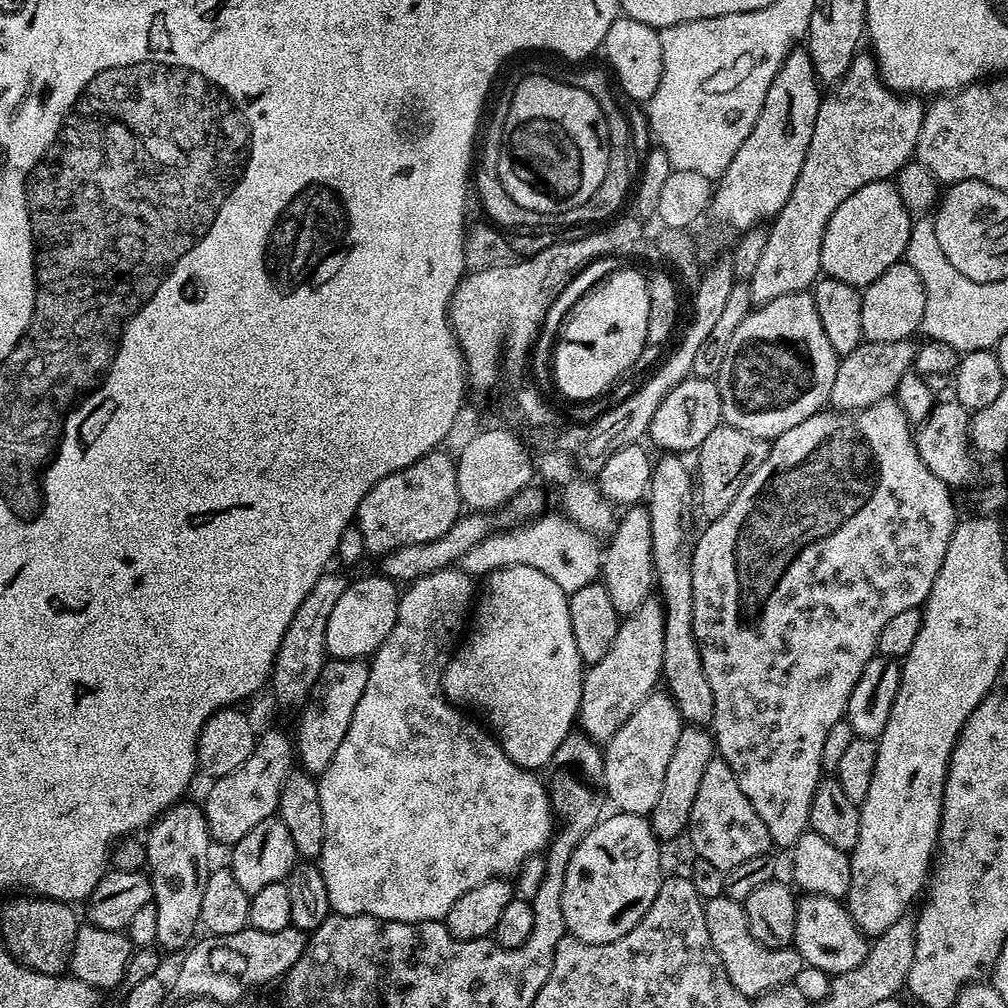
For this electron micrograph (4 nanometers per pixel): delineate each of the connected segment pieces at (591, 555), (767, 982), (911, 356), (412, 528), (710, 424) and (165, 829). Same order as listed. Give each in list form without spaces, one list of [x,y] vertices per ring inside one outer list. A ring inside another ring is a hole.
[[[541,515],[527,526],[513,531],[516,532],[513,536],[489,536],[458,561],[459,567],[470,576],[480,578],[498,568],[519,564],[534,566],[534,570],[542,570],[546,578],[558,582],[558,586],[562,586],[562,590],[569,594],[582,590],[587,584],[597,583],[602,572],[601,541],[599,544],[596,541],[599,539],[589,529],[571,518],[548,515]]]
[[[722,895],[704,901],[706,914],[706,930],[710,933],[710,942],[714,942],[714,950],[718,950],[718,958],[722,958],[722,966],[734,982],[734,986],[743,996],[755,998],[779,984],[791,984],[797,979],[802,961],[795,947],[767,948],[762,946],[750,934],[746,922],[746,910],[741,901]]]
[[[911,339],[903,340],[902,342],[874,342],[873,344],[862,342],[852,351],[850,354],[844,356],[839,363],[836,365],[836,377],[834,378],[834,386],[832,387],[832,398],[830,401],[831,407],[836,410],[841,411],[855,411],[861,408],[868,408],[874,402],[883,400],[885,398],[891,397],[895,393],[898,382],[902,377],[904,377],[907,372],[913,371],[914,365],[916,363],[916,354],[918,351],[917,345],[912,345],[913,341]]]
[[[433,450],[405,468],[382,478],[382,482],[378,482],[370,490],[370,494],[366,494],[366,498],[362,498],[360,508],[356,511],[356,520],[362,530],[365,549],[369,553],[383,554],[402,546],[442,538],[442,534],[446,534],[446,530],[450,530],[450,526],[454,526],[454,522],[461,515],[462,501],[458,490],[456,460],[448,457],[444,450]]]
[[[689,375],[687,380],[670,389],[662,402],[658,402],[658,410],[654,410],[654,418],[650,418],[647,439],[652,439],[664,454],[695,452],[702,446],[706,434],[722,423],[721,410],[722,402],[715,379],[702,380]]]
[[[184,802],[172,803],[152,821],[146,832],[148,840],[144,844],[146,868],[152,881],[152,903],[158,910],[156,944],[161,949],[183,949],[193,939],[192,931],[200,924],[204,879],[210,871],[210,837],[203,807],[199,803],[182,803]]]

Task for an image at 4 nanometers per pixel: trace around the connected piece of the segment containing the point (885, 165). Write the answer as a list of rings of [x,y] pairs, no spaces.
[[[860,50],[848,63],[843,78],[829,91],[832,93],[829,96],[827,93],[821,99],[818,118],[814,122],[814,134],[810,134],[810,150],[806,150],[806,162],[802,162],[802,170],[790,190],[790,198],[771,221],[762,258],[758,258],[758,266],[750,273],[753,305],[765,304],[782,294],[811,289],[821,275],[822,234],[834,210],[838,210],[838,206],[842,206],[842,202],[846,202],[854,190],[862,190],[862,186],[867,184],[895,177],[913,159],[918,134],[922,130],[925,105],[919,104],[916,101],[919,99],[908,94],[895,96],[891,90],[882,79],[875,55],[868,53],[867,56],[864,50]]]

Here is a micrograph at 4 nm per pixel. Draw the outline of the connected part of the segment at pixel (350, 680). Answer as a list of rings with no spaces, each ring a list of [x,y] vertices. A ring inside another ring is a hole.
[[[325,659],[320,677],[316,679],[303,705],[304,713],[300,716],[300,725],[294,732],[294,748],[298,753],[298,764],[305,772],[319,778],[334,758],[334,750],[338,750],[342,738],[346,738],[346,730],[350,730],[350,718],[354,718],[354,709],[358,707],[358,698],[362,698],[362,690],[366,690],[366,678],[370,664],[367,659],[338,660]]]

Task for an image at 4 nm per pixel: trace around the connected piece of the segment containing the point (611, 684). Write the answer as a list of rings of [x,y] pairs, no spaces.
[[[649,598],[620,622],[620,629],[610,642],[602,662],[591,665],[584,673],[580,695],[579,719],[591,740],[606,742],[623,720],[657,687],[664,667],[664,606],[659,599]]]

